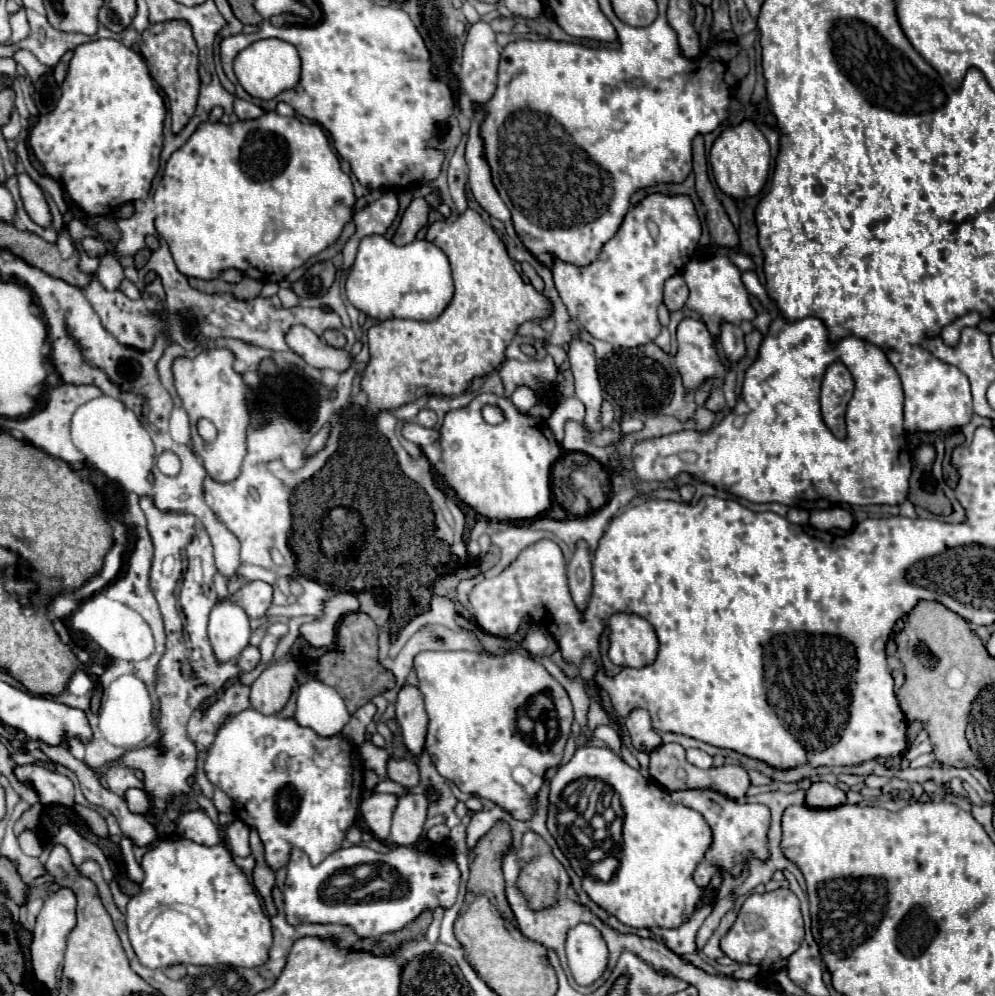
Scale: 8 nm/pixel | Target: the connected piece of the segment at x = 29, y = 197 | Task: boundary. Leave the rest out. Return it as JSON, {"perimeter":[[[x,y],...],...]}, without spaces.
{"perimeter":[[[26,173],[18,175],[18,189],[20,189],[20,197],[22,197],[24,209],[30,215],[30,219],[44,229],[52,229],[54,217],[50,215],[50,205],[42,189]]]}

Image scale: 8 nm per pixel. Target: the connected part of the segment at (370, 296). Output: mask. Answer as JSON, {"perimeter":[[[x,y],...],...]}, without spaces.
{"perimeter":[[[368,235],[360,241],[356,261],[348,273],[346,295],[356,309],[378,321],[388,317],[436,319],[452,299],[450,265],[446,255],[426,239],[399,247],[382,235]]]}

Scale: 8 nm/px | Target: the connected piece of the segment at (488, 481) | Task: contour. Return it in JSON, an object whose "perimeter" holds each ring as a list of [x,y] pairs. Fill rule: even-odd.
{"perimeter":[[[482,393],[474,397],[468,407],[448,411],[440,427],[438,445],[442,451],[444,477],[446,477],[448,487],[452,487],[458,499],[470,505],[476,513],[488,519],[500,519],[500,521],[518,521],[518,519],[524,521],[524,519],[538,517],[550,507],[550,469],[554,461],[558,459],[558,455],[562,453],[562,447],[554,439],[552,431],[546,427],[542,419],[520,413],[508,397],[494,395],[494,393]],[[488,403],[498,405],[504,411],[504,415],[508,415],[500,425],[490,425],[482,419],[480,409]]]}

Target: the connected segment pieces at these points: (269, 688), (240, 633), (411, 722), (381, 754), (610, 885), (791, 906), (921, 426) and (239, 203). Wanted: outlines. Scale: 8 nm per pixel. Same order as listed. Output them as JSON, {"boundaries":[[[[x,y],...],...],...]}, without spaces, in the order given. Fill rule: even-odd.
{"boundaries":[[[[290,659],[286,663],[274,663],[262,671],[262,675],[250,687],[252,709],[264,715],[276,715],[286,705],[294,677],[300,671],[300,659]]],[[[230,601],[216,603],[210,613],[208,637],[218,663],[238,659],[238,655],[242,653],[250,639],[248,615]]],[[[404,685],[396,699],[396,721],[402,727],[402,739],[406,747],[420,755],[424,749],[424,733],[428,727],[428,715],[424,713],[422,691],[414,685]]],[[[362,743],[360,745],[360,759],[366,765],[366,769],[372,769],[380,779],[386,779],[386,765],[388,765],[388,751],[386,749],[378,749],[372,743]]],[[[578,747],[574,757],[566,765],[558,767],[556,775],[550,781],[550,807],[552,809],[548,817],[548,831],[558,841],[558,847],[570,861],[574,873],[582,879],[582,889],[600,909],[604,909],[608,915],[614,915],[620,923],[628,927],[676,929],[694,915],[704,895],[714,893],[722,887],[724,877],[720,869],[706,887],[698,887],[692,877],[712,845],[712,829],[708,827],[704,817],[686,805],[674,803],[666,789],[660,789],[654,781],[642,777],[640,771],[632,769],[608,747]],[[578,779],[600,779],[602,783],[610,785],[620,797],[624,809],[622,851],[618,855],[620,865],[608,881],[602,881],[592,871],[592,867],[588,867],[588,863],[602,861],[604,851],[594,847],[586,853],[586,859],[580,861],[568,851],[566,845],[560,845],[556,807],[560,803],[562,791]]],[[[776,889],[764,895],[750,895],[730,931],[722,937],[722,951],[736,963],[754,963],[754,965],[772,965],[790,957],[800,941],[804,939],[804,923],[800,915],[798,897],[790,889]]],[[[904,347],[902,351],[888,353],[888,359],[896,367],[902,387],[904,387],[904,427],[906,431],[938,431],[938,429],[960,429],[972,419],[972,395],[970,395],[970,383],[968,379],[952,365],[936,361],[932,353],[928,353],[924,347]]],[[[268,111],[258,119],[238,121],[232,125],[202,123],[196,129],[196,133],[188,139],[188,143],[182,145],[178,151],[174,151],[172,157],[168,159],[164,177],[154,193],[154,203],[156,203],[154,211],[156,211],[156,229],[168,241],[168,247],[176,261],[176,267],[186,277],[200,277],[200,279],[218,277],[222,269],[234,267],[234,269],[242,271],[244,275],[260,279],[260,281],[282,281],[292,269],[304,265],[310,257],[318,255],[320,251],[324,251],[328,245],[332,245],[340,237],[342,227],[352,219],[354,201],[356,201],[356,197],[352,191],[350,177],[340,169],[340,161],[338,161],[336,153],[332,151],[322,127],[318,123],[306,123],[296,117],[282,117],[276,111]]]]}

